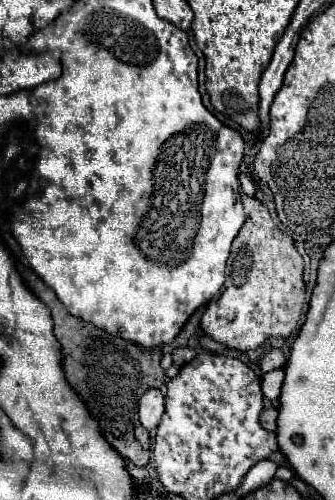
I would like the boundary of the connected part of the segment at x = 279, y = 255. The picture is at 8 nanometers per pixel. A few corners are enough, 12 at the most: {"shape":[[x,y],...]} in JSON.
{"shape":[[259,200],[201,328],[237,352],[297,336],[305,266]]}

